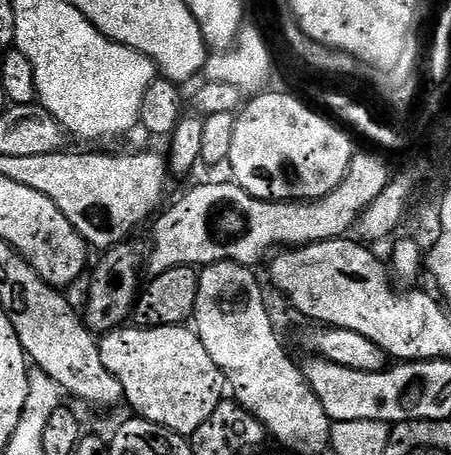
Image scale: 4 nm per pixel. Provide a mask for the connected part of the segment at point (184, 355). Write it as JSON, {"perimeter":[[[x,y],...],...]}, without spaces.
{"perimeter":[[[170,325],[169,327],[120,327],[111,333],[102,334],[98,338],[101,351],[101,363],[105,363],[109,375],[117,379],[123,388],[123,401],[131,404],[131,413],[136,417],[144,417],[158,425],[164,425],[169,431],[180,433],[190,438],[192,433],[217,411],[217,407],[225,400],[225,382],[223,372],[213,363],[209,351],[205,351],[205,343],[196,335],[194,328],[187,325]]]}

